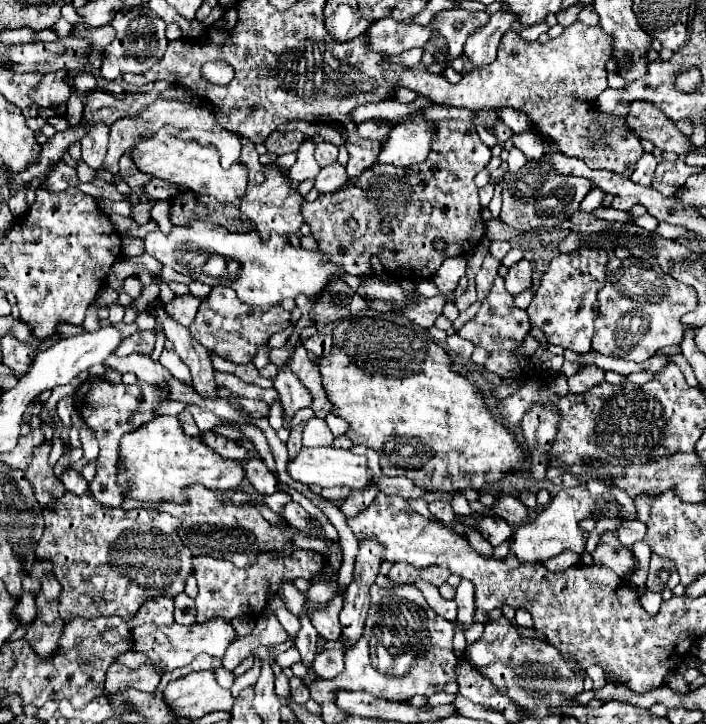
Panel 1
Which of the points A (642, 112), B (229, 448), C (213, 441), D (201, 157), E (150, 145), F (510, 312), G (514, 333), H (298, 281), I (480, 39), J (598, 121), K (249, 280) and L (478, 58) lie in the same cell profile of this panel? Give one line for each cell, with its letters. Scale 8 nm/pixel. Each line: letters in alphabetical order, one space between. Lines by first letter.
A
B C
D E
F G
H K
I L
J

